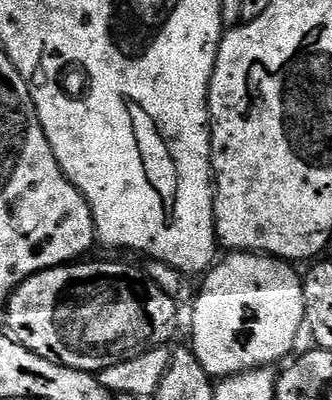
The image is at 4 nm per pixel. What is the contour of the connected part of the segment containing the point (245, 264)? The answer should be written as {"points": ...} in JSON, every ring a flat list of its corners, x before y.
{"points":[[249,251,226,256,230,257,219,260,205,274,206,282,194,301,192,348,211,379,234,377,249,369,285,362,306,325,303,278,300,273,298,277,291,262]]}

